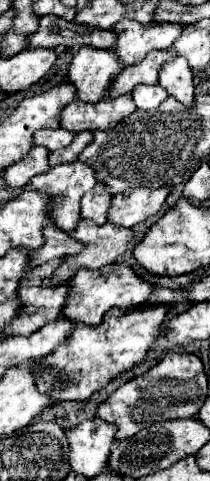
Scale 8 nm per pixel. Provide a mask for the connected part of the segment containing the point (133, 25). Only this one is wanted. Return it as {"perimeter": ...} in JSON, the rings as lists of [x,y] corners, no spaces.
{"perimeter":[[[124,18],[114,26],[114,32],[118,32],[118,42],[114,48],[126,66],[138,64],[150,50],[170,48],[182,30],[184,24],[150,22],[144,26],[136,20]]]}

